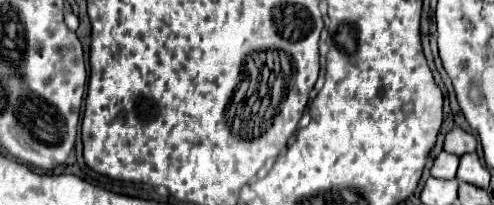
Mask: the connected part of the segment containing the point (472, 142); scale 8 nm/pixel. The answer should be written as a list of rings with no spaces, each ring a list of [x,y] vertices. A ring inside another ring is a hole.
[[[454,127],[454,129],[446,135],[444,149],[446,149],[446,153],[454,153],[454,155],[460,157],[460,155],[466,155],[466,153],[476,151],[476,139],[474,139],[474,135],[462,131],[460,127]]]

